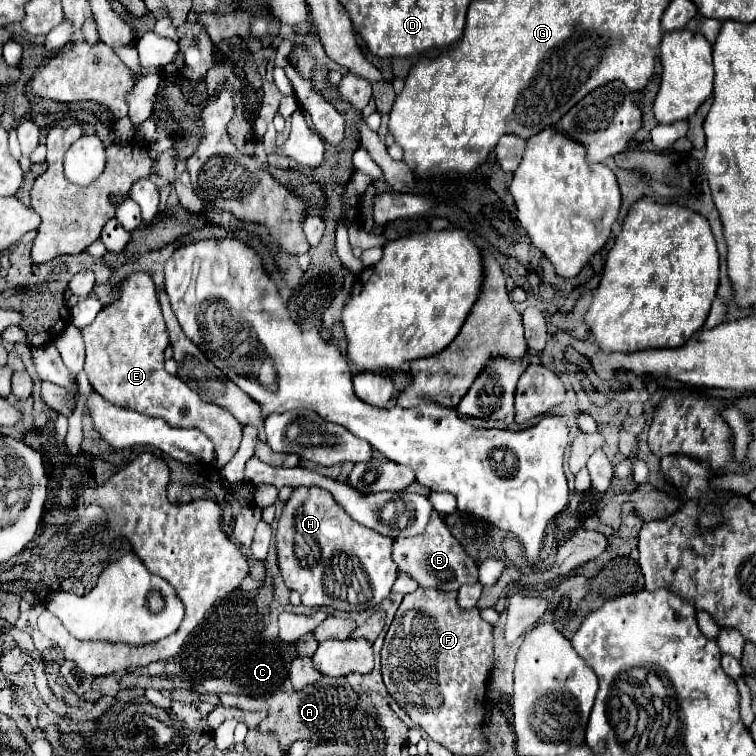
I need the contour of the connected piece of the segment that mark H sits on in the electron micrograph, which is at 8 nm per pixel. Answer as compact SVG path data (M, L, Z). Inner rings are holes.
M293 488L275 532L275 548L277 548L277 562L283 576L283 582L289 590L297 590L305 606L331 606L343 612L361 612L367 608L377 606L383 602L393 582L397 580L397 568L391 560L391 546L393 540L381 536L375 530L359 526L349 514L325 492L323 488Z

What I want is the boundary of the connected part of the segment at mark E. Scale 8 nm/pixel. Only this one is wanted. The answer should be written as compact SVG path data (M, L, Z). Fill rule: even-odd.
M135 272L129 274L127 278L121 280L121 298L115 304L105 306L99 316L96 316L95 322L81 329L81 334L85 344L85 372L89 376L89 382L93 384L93 390L99 390L99 394L103 398L109 398L109 402L113 404L121 404L123 408L141 412L145 416L155 416L155 418L163 418L169 424L177 426L177 428L199 428L201 432L205 432L213 444L215 444L215 452L217 452L217 468L221 470L237 452L239 442L241 442L241 424L233 418L233 414L213 402L205 402L201 400L201 396L187 388L177 376L171 376L165 372L163 368L163 352L169 344L169 334L165 328L165 320L161 314L161 306L155 294L155 282L151 278L151 274L143 274L143 272Z

